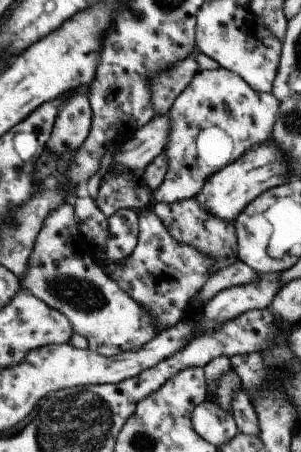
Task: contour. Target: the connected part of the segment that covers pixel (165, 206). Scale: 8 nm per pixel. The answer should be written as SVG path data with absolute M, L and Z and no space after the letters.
M195 197L176 203L156 203L149 210L164 224L165 230L173 237L173 240L179 244L193 247L204 257L212 258L212 267L208 268L209 276L219 269L237 262L238 252L235 248L236 236L233 222L222 221L216 216L206 213Z

